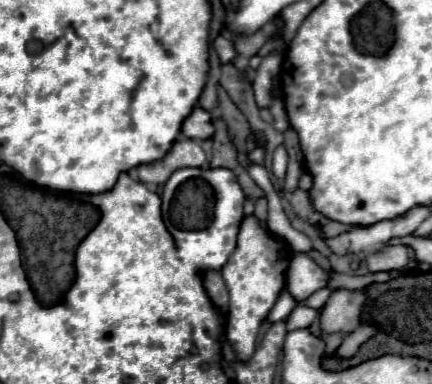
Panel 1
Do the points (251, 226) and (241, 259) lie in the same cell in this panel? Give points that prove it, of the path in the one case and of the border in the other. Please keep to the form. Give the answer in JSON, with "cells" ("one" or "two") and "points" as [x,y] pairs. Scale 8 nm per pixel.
{"cells":"one","points":[[243,242]]}

